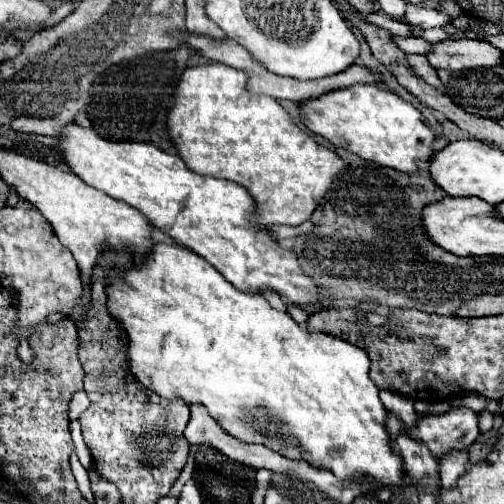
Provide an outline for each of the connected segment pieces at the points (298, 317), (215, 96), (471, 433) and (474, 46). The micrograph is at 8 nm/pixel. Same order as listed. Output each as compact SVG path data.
M288 304L288 314L290 314L300 326L306 326L306 322L308 322L308 318L310 318L310 314L308 314L304 308L294 306L294 304Z
M218 62L184 70L176 88L174 106L168 114L170 138L190 170L212 178L232 180L248 188L258 204L258 214L254 218L256 224L298 226L310 220L312 212L320 206L320 200L330 190L338 172L344 168L344 160L336 152L318 144L310 134L302 132L280 102L270 96L250 96L246 84L248 74L244 70L228 68Z
M452 408L444 414L422 416L410 434L416 440L426 442L434 456L440 456L440 450L468 448L480 436L478 418L480 412L470 408Z
M442 40L432 46L432 50L426 54L428 62L434 70L470 70L470 68L482 68L482 66L498 66L502 62L502 52L492 46L486 40Z

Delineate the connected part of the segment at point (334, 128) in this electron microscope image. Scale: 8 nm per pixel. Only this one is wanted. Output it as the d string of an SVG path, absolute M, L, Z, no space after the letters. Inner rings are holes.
M352 86L352 90L336 90L336 94L304 102L304 124L334 146L404 174L416 174L420 170L418 160L430 162L434 156L432 144L438 140L438 134L412 104L380 86Z

